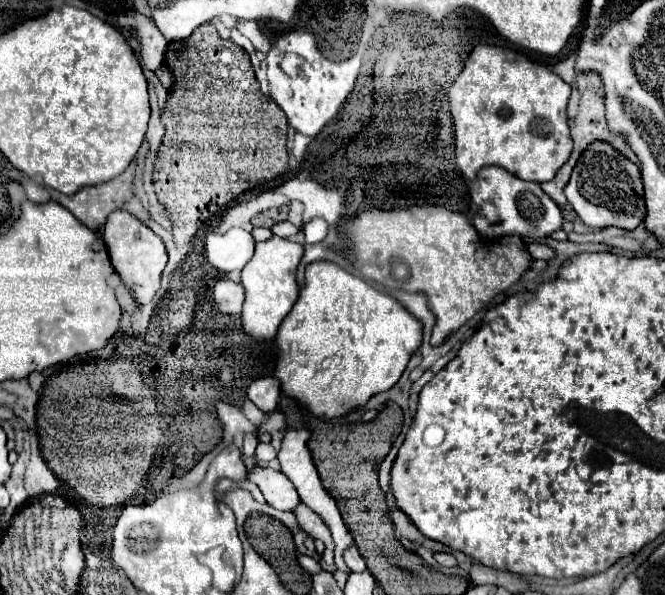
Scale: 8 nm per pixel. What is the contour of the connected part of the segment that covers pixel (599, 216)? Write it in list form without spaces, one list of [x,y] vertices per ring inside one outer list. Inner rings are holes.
[[[593,141],[581,153],[565,187],[565,197],[579,219],[593,229],[621,227],[625,231],[633,231],[645,219],[641,171],[607,141]]]

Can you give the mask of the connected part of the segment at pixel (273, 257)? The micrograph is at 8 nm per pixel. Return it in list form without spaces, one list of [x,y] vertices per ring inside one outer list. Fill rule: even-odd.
[[[273,237],[269,241],[255,245],[253,259],[243,267],[241,283],[245,287],[245,305],[241,313],[243,333],[259,339],[259,341],[273,341],[277,337],[277,329],[285,315],[291,311],[299,297],[299,285],[295,279],[297,265],[303,257],[303,247],[299,243]]]

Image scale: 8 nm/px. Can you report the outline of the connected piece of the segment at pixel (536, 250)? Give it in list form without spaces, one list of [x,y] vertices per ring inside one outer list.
[[[529,243],[527,251],[531,253],[533,259],[543,259],[543,261],[555,259],[555,251],[549,245],[545,245],[545,243]]]

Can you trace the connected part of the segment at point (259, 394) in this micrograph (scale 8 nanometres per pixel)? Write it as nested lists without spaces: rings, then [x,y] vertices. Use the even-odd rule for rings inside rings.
[[[257,377],[247,387],[247,397],[265,413],[273,413],[281,399],[281,385],[275,377]]]

